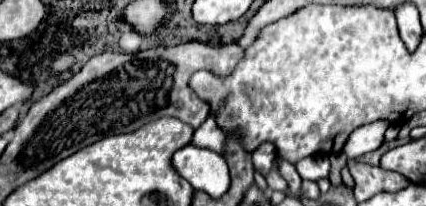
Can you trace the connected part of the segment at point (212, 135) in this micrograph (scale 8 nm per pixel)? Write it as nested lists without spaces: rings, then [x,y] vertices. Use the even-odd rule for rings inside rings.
[[[207,117],[205,123],[199,129],[195,129],[193,143],[197,147],[209,147],[211,151],[223,155],[225,153],[225,143],[227,143],[227,133],[219,131],[217,123],[213,121],[213,117]]]

